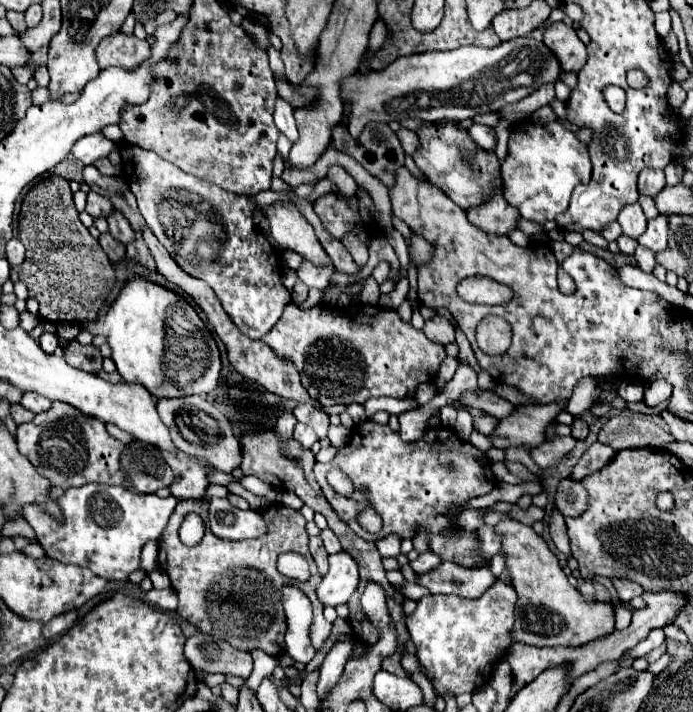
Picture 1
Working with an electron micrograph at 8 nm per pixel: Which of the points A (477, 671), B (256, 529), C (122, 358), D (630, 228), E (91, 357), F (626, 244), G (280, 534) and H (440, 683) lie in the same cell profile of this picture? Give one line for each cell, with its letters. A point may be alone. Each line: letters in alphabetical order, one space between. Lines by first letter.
A H
B
C
D
E
F
G

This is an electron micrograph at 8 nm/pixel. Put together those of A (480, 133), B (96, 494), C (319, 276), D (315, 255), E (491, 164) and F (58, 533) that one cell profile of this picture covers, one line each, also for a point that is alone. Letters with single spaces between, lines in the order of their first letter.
A
B F
C
D
E

